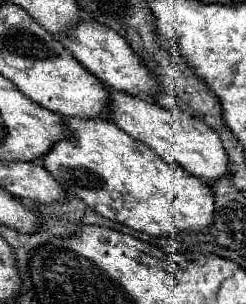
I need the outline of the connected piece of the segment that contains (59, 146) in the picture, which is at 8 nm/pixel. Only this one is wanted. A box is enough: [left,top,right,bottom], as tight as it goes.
[42,117,214,235]

